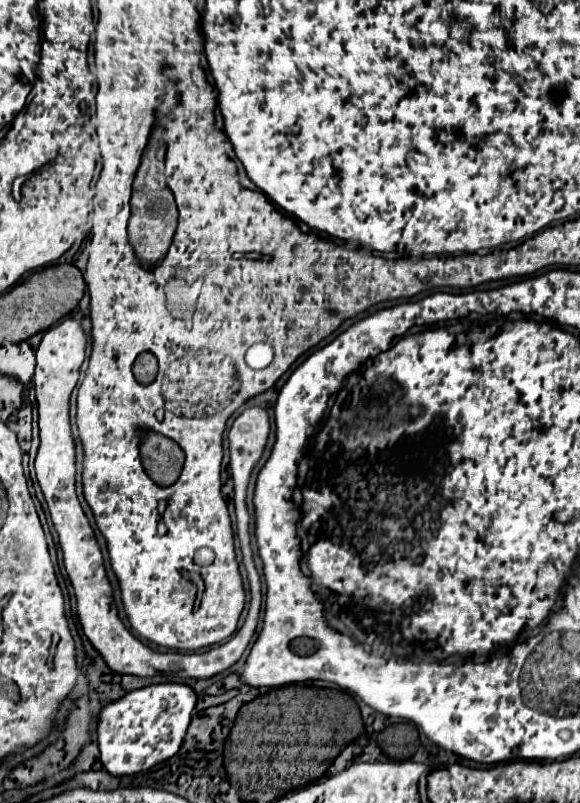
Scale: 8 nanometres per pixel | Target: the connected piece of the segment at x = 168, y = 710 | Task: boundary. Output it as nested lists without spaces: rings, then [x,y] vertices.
[[[160,683],[126,693],[122,699],[106,705],[98,723],[100,761],[114,777],[136,775],[170,759],[182,747],[190,713],[196,705],[196,693],[182,683]]]

